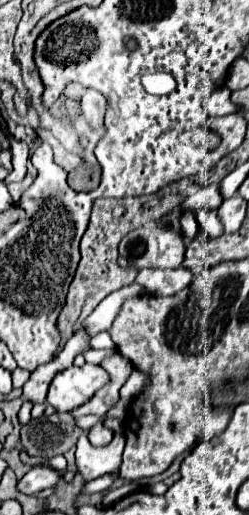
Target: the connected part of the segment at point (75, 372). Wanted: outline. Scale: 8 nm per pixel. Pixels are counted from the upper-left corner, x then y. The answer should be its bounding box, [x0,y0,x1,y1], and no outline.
[47,365,107,411]

